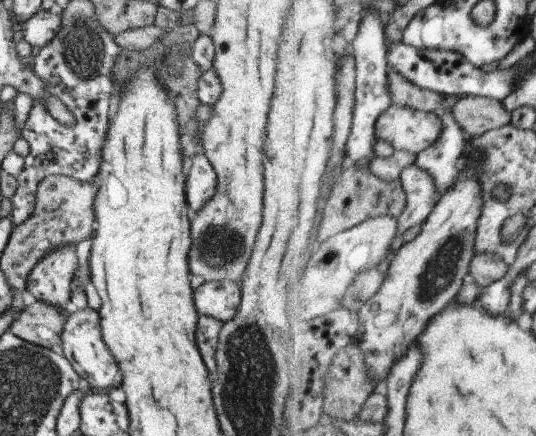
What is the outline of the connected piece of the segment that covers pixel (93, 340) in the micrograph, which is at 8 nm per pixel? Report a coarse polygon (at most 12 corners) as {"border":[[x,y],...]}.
{"border":[[97,309],[66,312],[58,350],[83,384],[107,394],[120,368]]}

